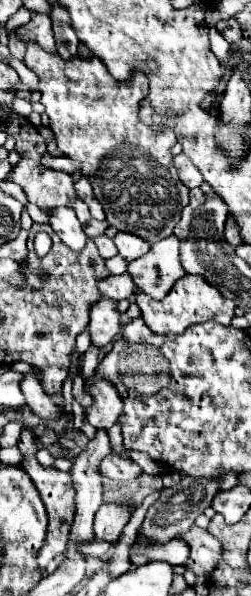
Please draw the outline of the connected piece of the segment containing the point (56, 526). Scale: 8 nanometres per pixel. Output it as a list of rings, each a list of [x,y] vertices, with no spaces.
[[[29,427],[23,429],[21,433],[21,439],[17,443],[17,447],[21,449],[21,453],[25,455],[25,471],[29,473],[29,477],[33,479],[43,503],[45,503],[45,509],[47,509],[47,517],[49,517],[49,529],[47,529],[47,539],[45,539],[45,545],[39,549],[39,555],[37,555],[37,567],[39,571],[45,571],[49,561],[55,559],[59,553],[65,553],[67,549],[67,541],[69,541],[69,529],[73,525],[73,517],[75,517],[75,491],[73,491],[73,485],[71,485],[71,477],[69,473],[61,473],[61,471],[55,471],[55,469],[47,469],[43,465],[37,463],[35,459],[35,441],[33,441],[33,433]]]

